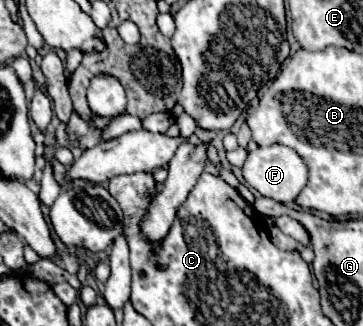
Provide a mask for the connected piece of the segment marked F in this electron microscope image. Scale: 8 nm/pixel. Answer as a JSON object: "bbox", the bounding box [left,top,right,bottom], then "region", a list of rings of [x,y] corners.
{"bbox":[242,144,308,204],"region":[[[272,144],[268,148],[256,148],[254,152],[248,154],[248,160],[242,168],[246,182],[256,188],[262,196],[268,196],[276,202],[282,204],[290,204],[296,200],[296,196],[300,194],[300,190],[306,186],[308,182],[308,166],[306,162],[300,158],[300,154],[288,146],[282,144]]]}

